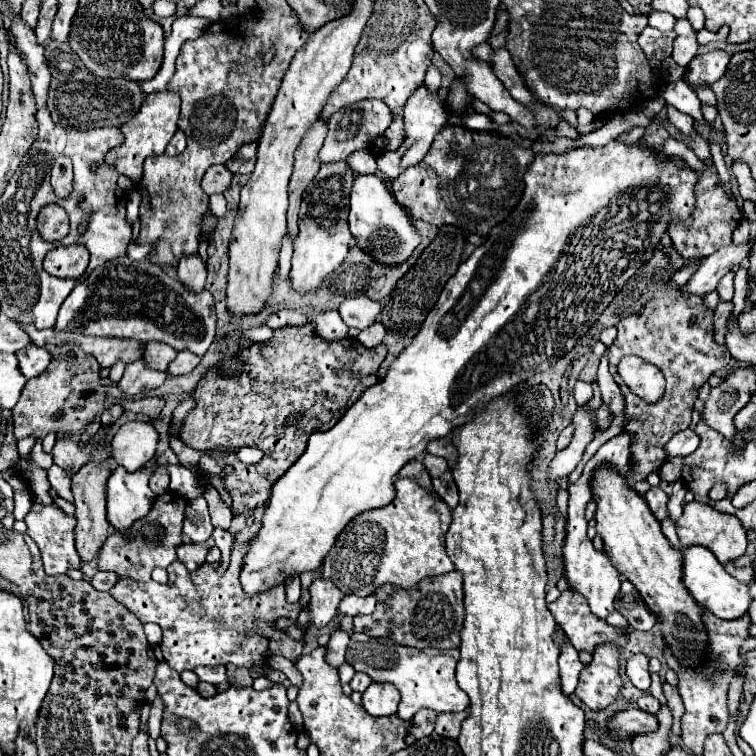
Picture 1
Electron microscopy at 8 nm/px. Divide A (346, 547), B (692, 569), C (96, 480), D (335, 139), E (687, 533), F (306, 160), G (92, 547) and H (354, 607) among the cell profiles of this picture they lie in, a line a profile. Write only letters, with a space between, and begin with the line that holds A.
A
B
C G
D
E
F
H

